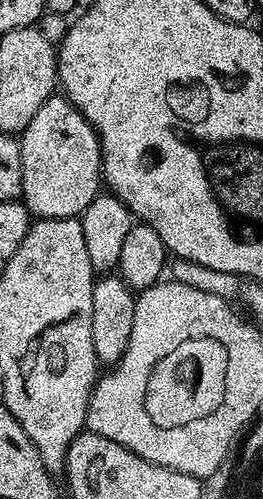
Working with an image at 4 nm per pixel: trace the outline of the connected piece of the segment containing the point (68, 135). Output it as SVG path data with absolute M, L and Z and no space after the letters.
M54 94L39 106L35 118L25 127L19 136L21 142L21 161L23 162L23 186L20 199L34 217L43 220L80 217L87 206L97 197L103 188L101 175L101 139L97 131L83 118L80 110L64 94Z

